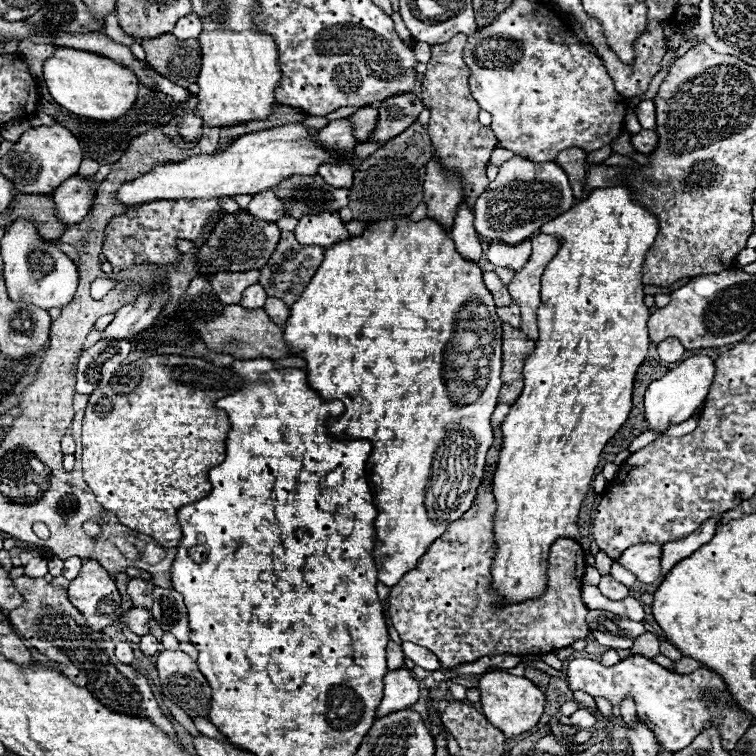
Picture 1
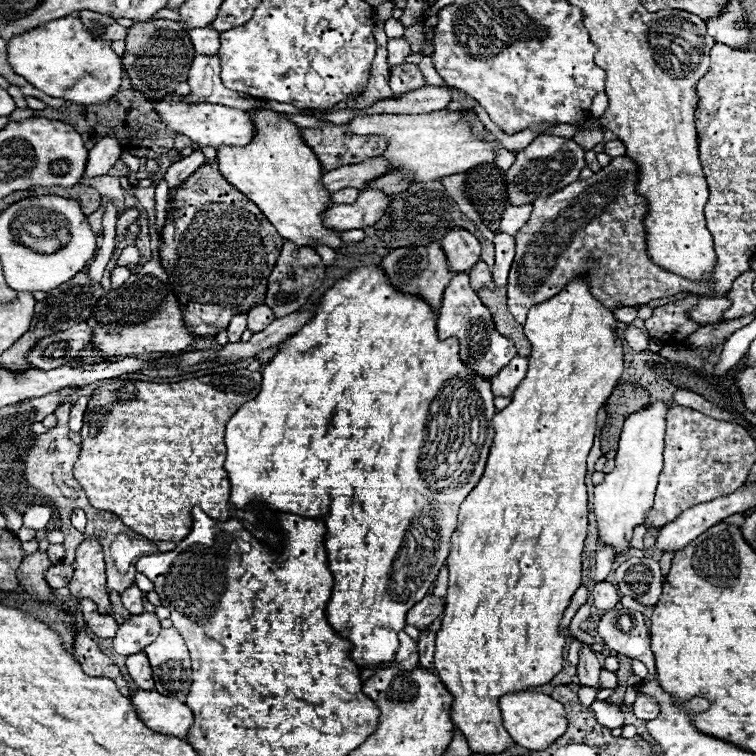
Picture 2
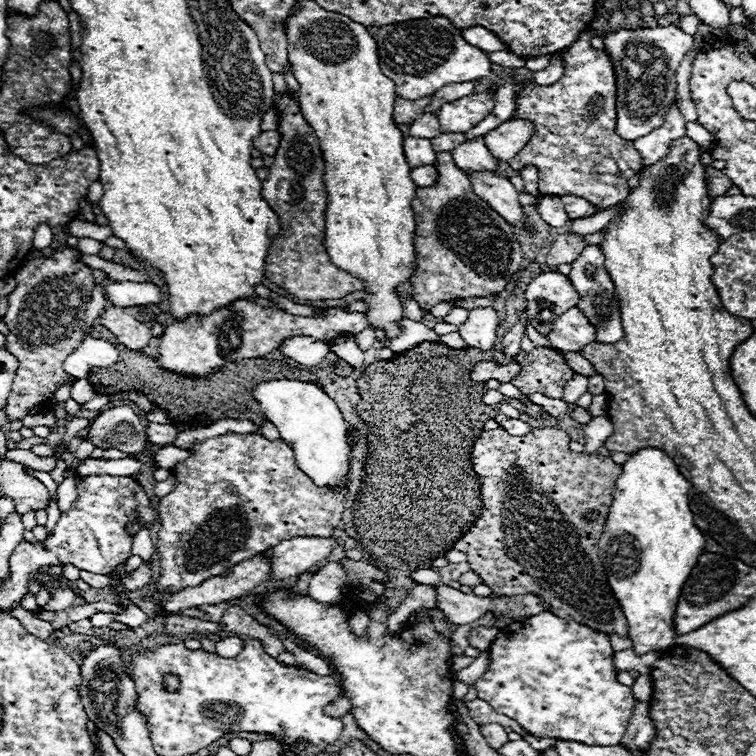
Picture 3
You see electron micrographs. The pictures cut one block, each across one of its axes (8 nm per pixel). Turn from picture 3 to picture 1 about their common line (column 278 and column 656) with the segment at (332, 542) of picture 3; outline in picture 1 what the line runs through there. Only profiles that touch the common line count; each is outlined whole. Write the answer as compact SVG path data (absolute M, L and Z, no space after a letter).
M634 544L620 556L618 562L632 570L632 574L636 574L640 582L652 584L662 574L660 558L662 544Z

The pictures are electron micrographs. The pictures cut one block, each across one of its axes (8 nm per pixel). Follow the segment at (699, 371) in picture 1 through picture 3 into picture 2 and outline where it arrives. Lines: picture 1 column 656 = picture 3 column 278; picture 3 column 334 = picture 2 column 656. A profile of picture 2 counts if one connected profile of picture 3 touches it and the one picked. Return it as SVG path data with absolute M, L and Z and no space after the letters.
M664 402L646 406L644 410L626 418L618 450L616 450L616 468L606 474L604 482L594 486L594 514L598 540L604 546L614 548L616 556L624 556L630 550L630 540L634 528L646 522L646 514L654 504L654 492L658 484L658 474L662 470L662 452L664 452L664 430L666 430L666 412Z

